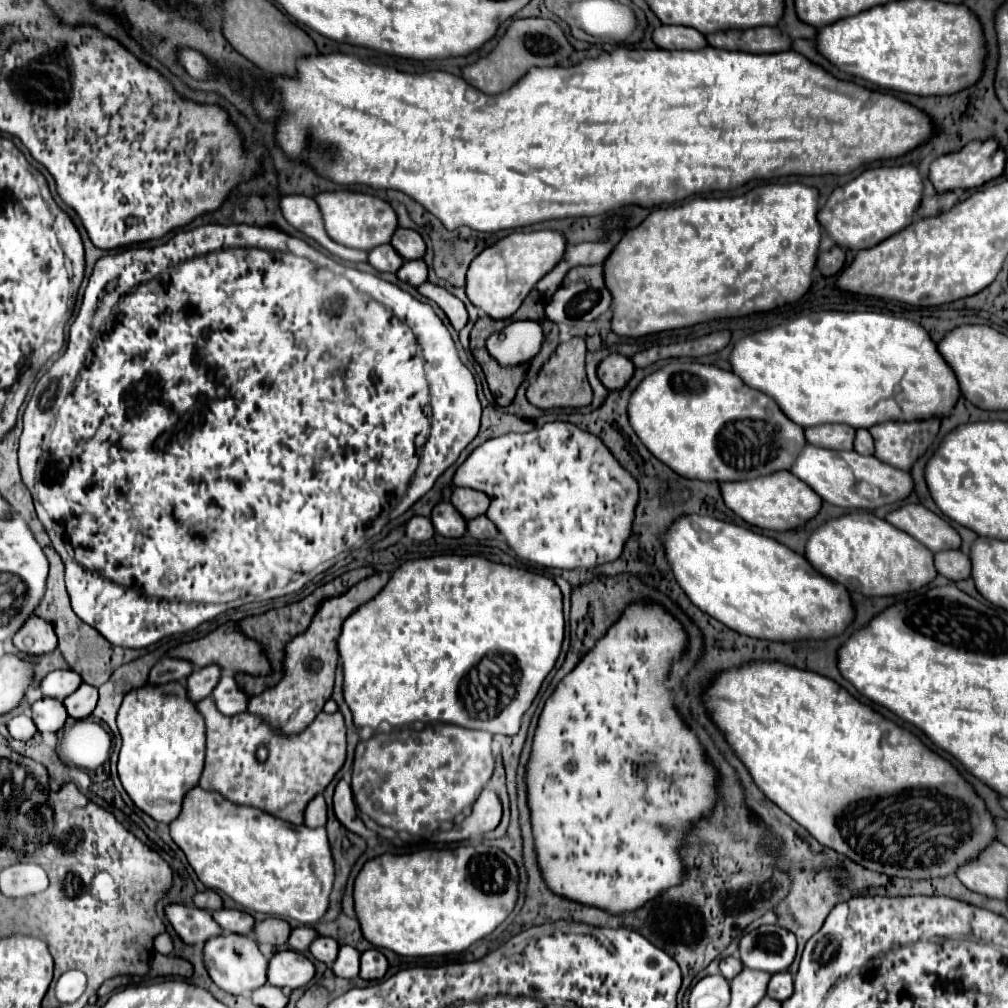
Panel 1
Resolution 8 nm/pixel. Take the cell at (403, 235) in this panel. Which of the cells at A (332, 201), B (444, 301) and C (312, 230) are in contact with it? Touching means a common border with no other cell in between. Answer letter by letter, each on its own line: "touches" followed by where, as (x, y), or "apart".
A: touches (392, 234)
B: apart
C: apart

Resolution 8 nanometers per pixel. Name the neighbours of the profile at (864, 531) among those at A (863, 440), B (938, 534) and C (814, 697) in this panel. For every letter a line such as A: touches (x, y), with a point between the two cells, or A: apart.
A: apart
B: touches (910, 535)
C: apart

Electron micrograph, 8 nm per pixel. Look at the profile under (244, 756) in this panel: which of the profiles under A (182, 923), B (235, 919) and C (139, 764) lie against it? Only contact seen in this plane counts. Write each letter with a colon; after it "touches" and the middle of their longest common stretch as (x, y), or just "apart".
A: apart
B: apart
C: touches (205, 740)

